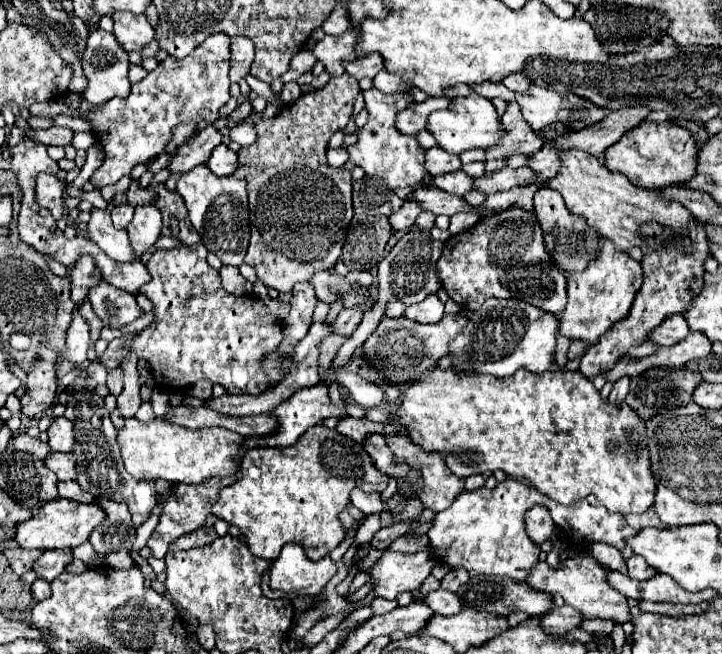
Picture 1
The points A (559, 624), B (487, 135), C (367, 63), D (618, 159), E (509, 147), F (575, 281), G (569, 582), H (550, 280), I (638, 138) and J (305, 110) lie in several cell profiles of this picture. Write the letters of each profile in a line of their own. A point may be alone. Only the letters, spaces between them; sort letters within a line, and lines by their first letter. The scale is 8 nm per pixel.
A
B
C
D I
E
F
G
H
J

